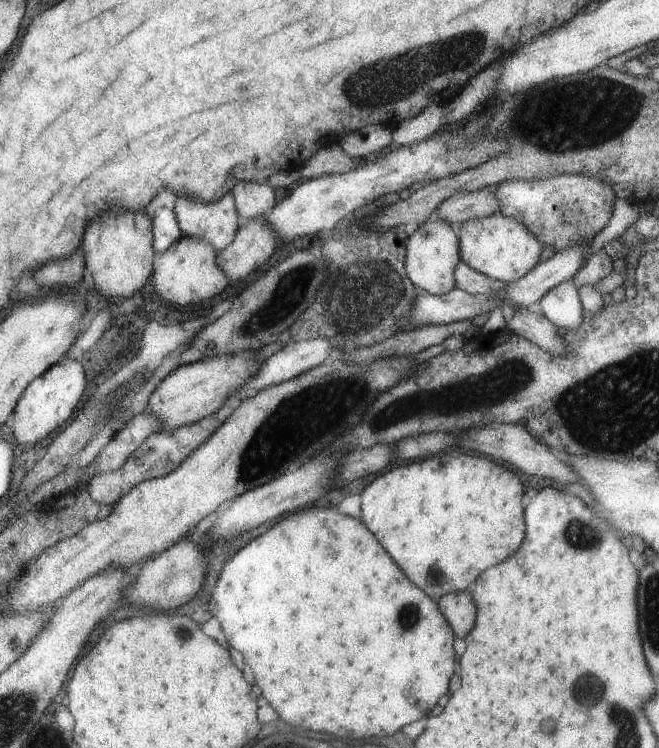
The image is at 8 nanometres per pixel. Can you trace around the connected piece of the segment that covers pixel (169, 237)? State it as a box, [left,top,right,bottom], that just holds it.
[151,208,183,252]

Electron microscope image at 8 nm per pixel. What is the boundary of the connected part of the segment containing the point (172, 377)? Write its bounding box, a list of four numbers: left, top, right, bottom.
[143,351,264,435]

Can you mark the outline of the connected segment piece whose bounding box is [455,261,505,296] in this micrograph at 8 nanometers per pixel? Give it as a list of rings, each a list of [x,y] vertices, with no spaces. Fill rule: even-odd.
[[[460,261],[455,268],[456,288],[469,292],[471,295],[489,295],[502,292],[505,282],[484,276],[481,272],[476,272],[464,261]]]

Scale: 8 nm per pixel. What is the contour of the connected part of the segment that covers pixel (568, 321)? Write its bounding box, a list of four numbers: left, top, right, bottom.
[540,277,585,333]

